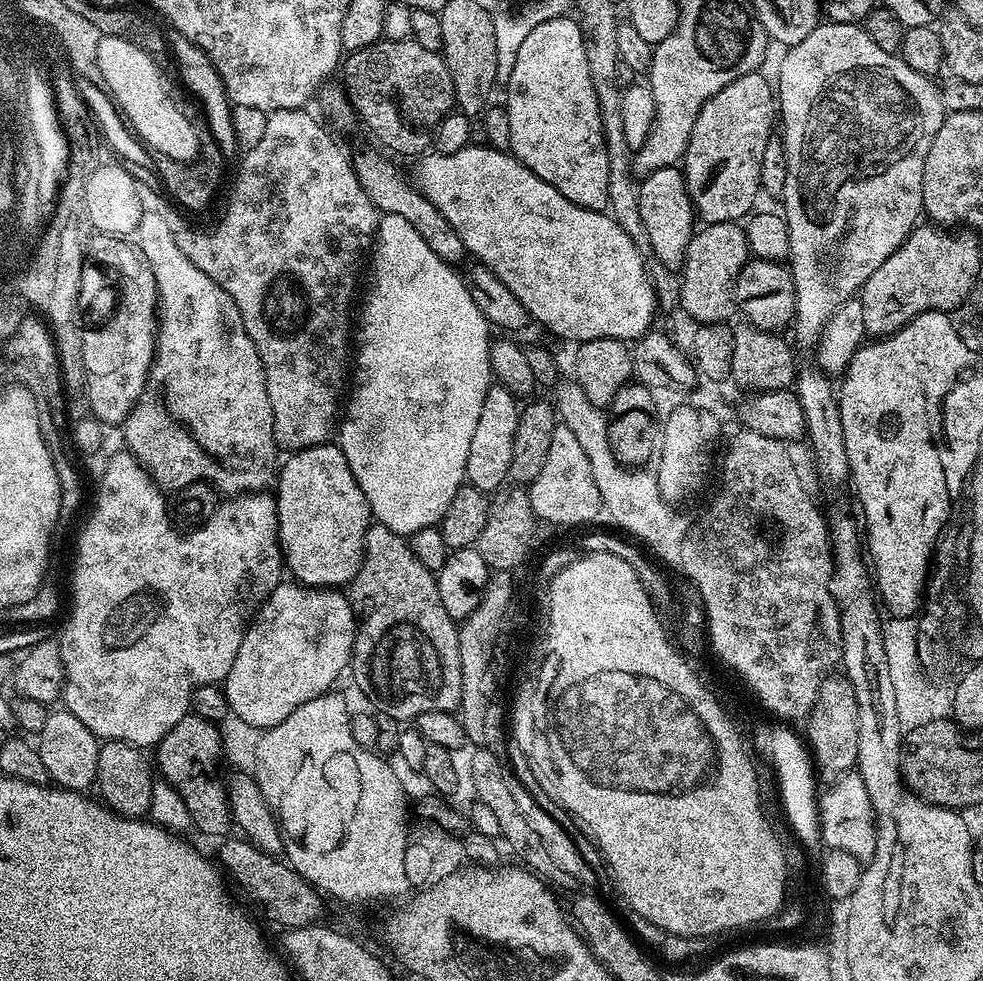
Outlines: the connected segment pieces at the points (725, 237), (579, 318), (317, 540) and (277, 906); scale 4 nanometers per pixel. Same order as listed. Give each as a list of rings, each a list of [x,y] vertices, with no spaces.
[[[731,220],[730,222],[718,222],[717,224],[704,224],[700,229],[693,231],[692,240],[688,243],[688,249],[684,255],[684,266],[679,273],[680,302],[679,307],[690,319],[696,320],[697,325],[723,324],[729,318],[731,312],[737,311],[736,306],[736,283],[738,274],[742,274],[742,266],[750,259],[748,251],[748,239],[744,233],[743,223]]]
[[[469,146],[458,150],[452,156],[428,155],[423,157],[425,160],[416,168],[415,186],[438,209],[442,218],[446,218],[446,222],[450,222],[450,226],[454,226],[454,230],[458,230],[458,238],[462,238],[465,249],[471,255],[473,252],[476,255],[473,257],[479,263],[486,265],[491,272],[498,274],[498,278],[502,278],[502,282],[506,282],[506,286],[510,286],[510,294],[514,294],[514,298],[518,298],[518,302],[528,311],[529,317],[535,323],[537,320],[542,327],[549,328],[554,335],[561,336],[564,340],[576,340],[575,342],[597,340],[598,338],[635,342],[650,331],[653,327],[652,319],[655,318],[656,312],[658,313],[658,305],[649,265],[647,263],[644,265],[644,260],[640,257],[643,256],[641,249],[636,247],[630,234],[626,234],[626,230],[622,230],[620,223],[613,220],[607,211],[595,212],[570,202],[570,198],[566,198],[561,192],[554,190],[554,186],[550,186],[550,182],[538,178],[538,174],[531,172],[522,161],[507,151],[500,151],[489,146]]]
[[[339,443],[315,444],[312,448],[293,451],[289,456],[292,457],[285,462],[284,469],[283,464],[279,469],[274,489],[280,551],[287,571],[290,576],[292,572],[293,581],[307,584],[310,588],[339,589],[344,586],[340,584],[351,585],[356,579],[360,563],[364,561],[366,530],[374,520],[370,506],[366,502],[366,494],[362,494],[362,486],[358,486],[350,470],[350,462],[346,462]]]
[[[231,837],[225,839],[221,844],[218,854],[219,865],[223,871],[233,880],[258,907],[264,911],[268,920],[281,924],[281,929],[291,930],[294,928],[309,927],[324,912],[324,904],[321,893],[313,888],[300,873],[289,866],[283,859],[275,855],[262,852],[248,843],[247,839],[240,840]]]

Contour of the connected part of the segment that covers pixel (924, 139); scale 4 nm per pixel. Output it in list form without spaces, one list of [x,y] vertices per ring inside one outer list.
[[[822,22],[802,42],[791,45],[787,49],[784,61],[780,64],[780,88],[778,84],[778,120],[784,123],[782,139],[784,141],[784,157],[786,158],[786,180],[782,197],[782,215],[788,224],[790,234],[790,250],[788,260],[792,281],[796,287],[796,315],[794,317],[795,327],[809,332],[812,338],[819,337],[821,328],[824,327],[830,317],[833,316],[840,306],[847,300],[853,299],[863,288],[866,278],[904,245],[904,240],[910,235],[912,229],[917,227],[921,219],[924,203],[922,202],[922,174],[924,173],[924,159],[930,150],[930,142],[934,134],[942,126],[946,115],[946,109],[942,98],[941,89],[935,88],[933,81],[927,76],[918,74],[902,62],[899,55],[882,50],[877,46],[874,38],[866,34],[866,30],[860,24],[834,24]]]

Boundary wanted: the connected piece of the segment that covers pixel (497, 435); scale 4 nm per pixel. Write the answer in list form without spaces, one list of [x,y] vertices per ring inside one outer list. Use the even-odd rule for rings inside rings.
[[[496,382],[491,385],[482,398],[482,414],[478,414],[478,426],[470,441],[470,455],[466,458],[464,471],[467,483],[485,494],[495,493],[505,487],[509,479],[511,454],[514,449],[515,430],[518,429],[521,405],[509,388]]]

